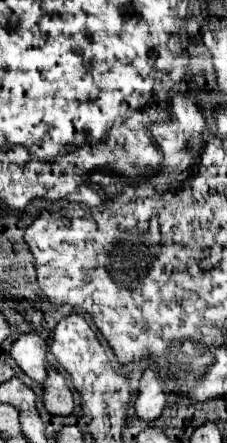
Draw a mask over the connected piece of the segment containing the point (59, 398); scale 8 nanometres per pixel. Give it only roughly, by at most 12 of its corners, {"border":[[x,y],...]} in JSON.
{"border":[[48,368],[44,404],[50,414],[76,408],[66,378]]}

